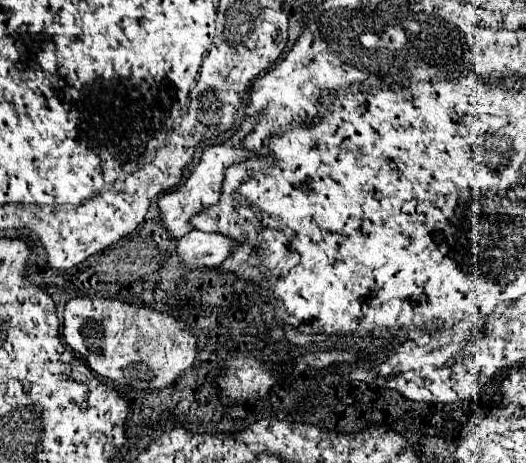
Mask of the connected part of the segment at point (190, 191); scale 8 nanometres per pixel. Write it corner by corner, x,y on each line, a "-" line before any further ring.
257,117
247,119
247,121
241,125
241,131
237,131
231,141
227,141
227,143
223,143
223,145
213,145
213,147
207,145
207,147
203,149
201,161
193,167
193,171
191,171
191,175
187,177
187,181
185,181
179,189
167,191
167,193
163,193
163,195
159,197
159,203
157,203
157,205
159,205
159,213
161,213
161,219
163,219
163,225
165,225
167,233
169,233
173,239
185,237
185,235
191,231
189,219
191,219
195,213
199,213
199,211
205,209
207,205
213,205
213,203
219,199
225,169
227,169
229,165
233,165
233,163
239,163
239,161
245,161
245,159
253,157
251,151
233,149
233,143
237,143
239,139
243,139
243,137
253,129
255,121
257,121

